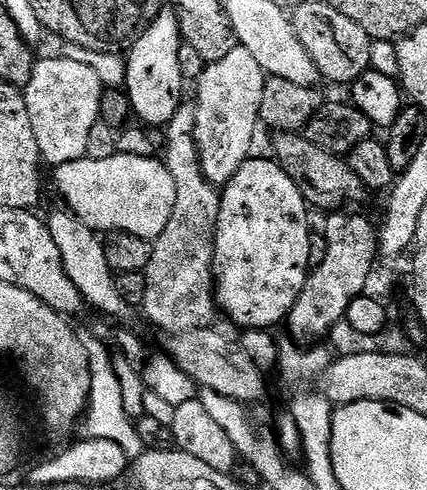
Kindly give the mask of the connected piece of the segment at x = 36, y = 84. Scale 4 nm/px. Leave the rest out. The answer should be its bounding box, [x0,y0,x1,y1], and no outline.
[23,57,105,169]

